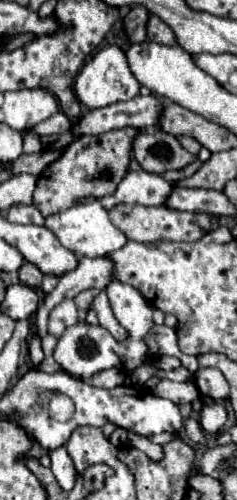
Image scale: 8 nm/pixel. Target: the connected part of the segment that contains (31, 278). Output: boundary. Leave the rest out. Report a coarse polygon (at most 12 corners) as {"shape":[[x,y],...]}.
{"shape":[[24,262],[22,284],[40,288],[44,274],[38,266]]}

